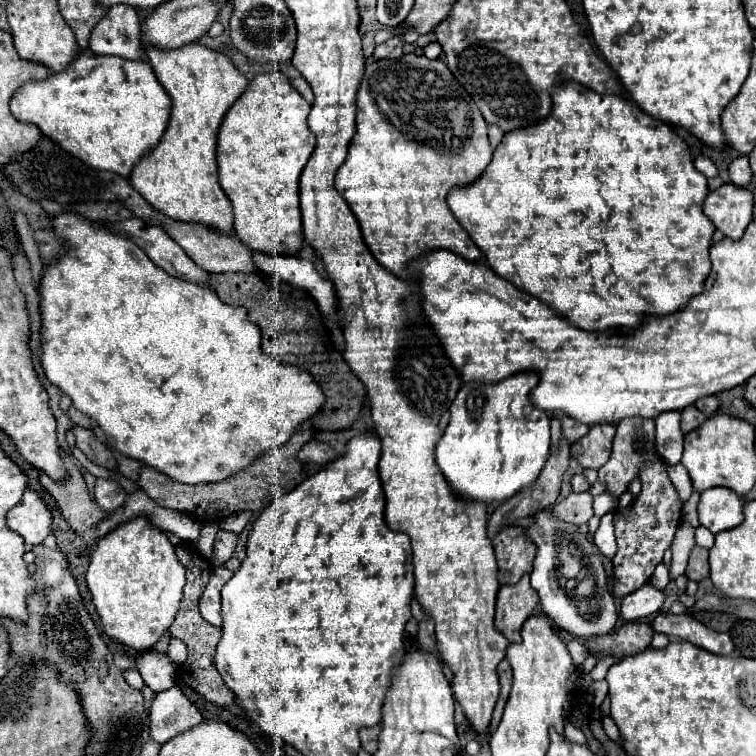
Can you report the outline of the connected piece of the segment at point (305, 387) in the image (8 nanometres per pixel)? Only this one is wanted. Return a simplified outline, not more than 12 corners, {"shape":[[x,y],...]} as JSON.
{"shape":[[59,214],[47,378],[213,484],[325,404],[247,312]]}

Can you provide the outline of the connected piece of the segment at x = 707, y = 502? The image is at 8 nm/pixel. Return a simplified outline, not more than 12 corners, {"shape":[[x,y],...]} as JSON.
{"shape":[[729,488],[705,490],[699,522],[713,534],[743,522],[745,500]]}

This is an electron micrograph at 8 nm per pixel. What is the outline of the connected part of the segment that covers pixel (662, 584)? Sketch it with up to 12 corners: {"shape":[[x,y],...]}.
{"shape":[[659,564],[651,576],[651,582],[659,588],[669,584],[669,568]]}

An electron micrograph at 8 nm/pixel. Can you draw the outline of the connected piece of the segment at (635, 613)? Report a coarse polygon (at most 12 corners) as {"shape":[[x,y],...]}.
{"shape":[[651,582],[621,602],[625,620],[657,612],[667,594]]}

